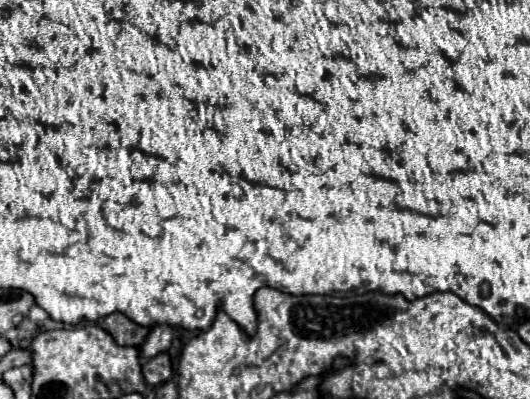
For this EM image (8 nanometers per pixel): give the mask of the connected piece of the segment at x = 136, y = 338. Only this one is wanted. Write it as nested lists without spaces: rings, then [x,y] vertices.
[[[110,313],[100,321],[100,327],[106,329],[118,345],[134,345],[134,347],[140,347],[142,341],[146,341],[146,333],[150,333],[150,327],[142,327],[122,313]]]

